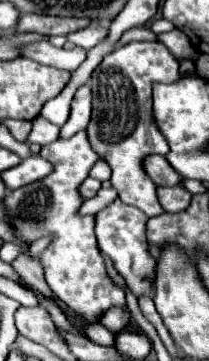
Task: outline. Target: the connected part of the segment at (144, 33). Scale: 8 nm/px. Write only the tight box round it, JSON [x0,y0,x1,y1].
[118,27,157,46]

